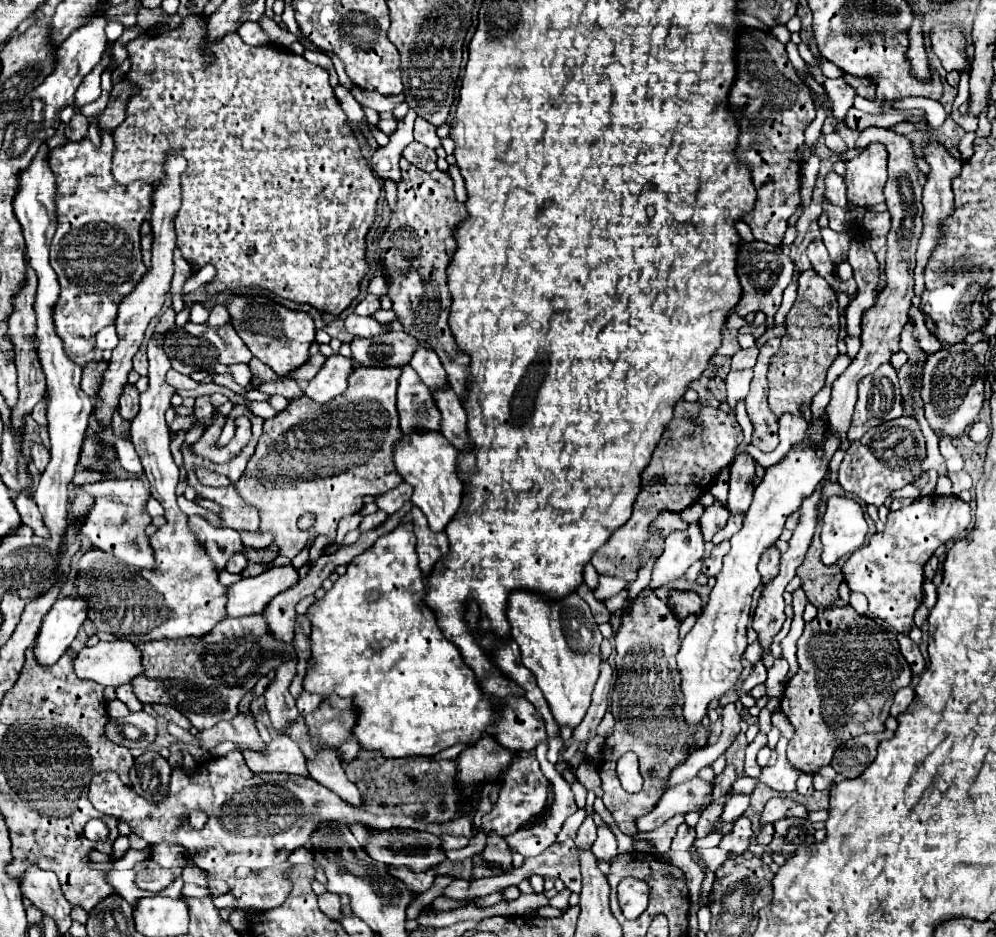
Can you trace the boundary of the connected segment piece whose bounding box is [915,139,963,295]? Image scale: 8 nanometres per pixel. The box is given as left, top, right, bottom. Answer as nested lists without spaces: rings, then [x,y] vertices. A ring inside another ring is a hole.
[[[929,139],[925,149],[923,149],[925,161],[929,163],[931,171],[927,173],[927,183],[923,185],[923,233],[919,239],[919,249],[917,249],[917,267],[915,267],[915,293],[921,295],[925,285],[923,285],[923,267],[927,265],[927,259],[931,257],[931,253],[935,251],[939,237],[941,237],[941,221],[951,215],[953,211],[953,191],[951,191],[951,181],[959,175],[959,169],[963,167],[961,159],[953,159],[949,155],[949,151],[943,147],[941,141],[937,139]]]

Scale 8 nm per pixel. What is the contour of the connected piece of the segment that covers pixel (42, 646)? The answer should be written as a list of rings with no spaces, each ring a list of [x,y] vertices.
[[[61,597],[45,615],[41,631],[35,641],[37,661],[45,667],[55,665],[57,659],[69,649],[77,637],[83,621],[87,619],[87,603],[79,597]]]

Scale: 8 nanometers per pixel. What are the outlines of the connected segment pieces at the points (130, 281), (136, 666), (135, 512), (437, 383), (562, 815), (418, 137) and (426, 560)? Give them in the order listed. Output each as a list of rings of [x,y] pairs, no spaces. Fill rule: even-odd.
[[[105,132],[100,136],[102,144],[99,149],[95,147],[91,149],[91,141],[83,139],[83,141],[67,143],[65,147],[55,149],[49,161],[49,167],[57,183],[55,201],[57,201],[57,213],[59,213],[57,233],[51,243],[51,267],[55,269],[61,283],[61,297],[53,311],[53,321],[55,321],[57,335],[65,343],[65,351],[71,357],[83,357],[95,349],[97,331],[115,323],[119,301],[123,301],[123,297],[127,297],[127,293],[131,293],[131,289],[139,283],[139,277],[147,273],[147,267],[141,261],[139,231],[141,231],[143,219],[151,211],[153,185],[145,181],[137,181],[125,187],[125,193],[123,193],[123,187],[119,183],[113,183],[113,175],[111,175],[115,149],[113,136]]]
[[[99,641],[93,647],[85,647],[77,659],[75,659],[75,673],[81,679],[91,679],[95,683],[101,685],[111,685],[111,687],[119,687],[119,685],[127,685],[131,683],[135,677],[143,675],[145,667],[141,663],[141,653],[139,649],[131,643],[131,641]]]
[[[115,479],[115,481],[101,481],[93,485],[83,485],[81,489],[95,495],[95,505],[79,527],[83,535],[93,541],[95,549],[111,553],[113,557],[137,567],[137,569],[155,569],[153,549],[149,537],[145,533],[147,525],[151,525],[151,517],[145,509],[149,501],[149,491],[145,489],[141,479]]]
[[[423,347],[417,349],[409,365],[419,373],[421,381],[423,381],[427,387],[439,389],[439,387],[443,387],[443,385],[449,385],[447,373],[445,373],[445,369],[443,369],[443,365],[441,365],[441,361],[439,361],[439,357],[437,357],[435,351],[423,349]]]
[[[541,741],[535,747],[535,756],[543,775],[553,783],[553,789],[557,793],[557,801],[555,801],[553,809],[545,815],[545,821],[539,821],[529,829],[519,829],[517,833],[513,833],[505,839],[509,849],[513,853],[521,853],[523,857],[531,857],[531,855],[535,857],[535,855],[543,853],[547,847],[551,847],[555,843],[555,837],[557,837],[563,821],[577,811],[571,787],[561,777],[561,773],[557,771],[555,765],[549,763],[546,756],[547,751],[547,741]]]
[[[417,117],[417,119],[415,119],[415,141],[417,141],[417,143],[423,143],[423,145],[429,147],[429,149],[441,147],[441,139],[437,137],[435,131],[437,131],[435,125],[431,125],[431,123],[425,121],[423,117]]]
[[[413,507],[403,521],[411,521],[415,527],[417,535],[417,555],[419,555],[419,565],[425,573],[425,577],[431,575],[431,569],[435,563],[449,553],[449,541],[445,533],[433,533],[427,525],[427,517],[421,513],[419,507]]]

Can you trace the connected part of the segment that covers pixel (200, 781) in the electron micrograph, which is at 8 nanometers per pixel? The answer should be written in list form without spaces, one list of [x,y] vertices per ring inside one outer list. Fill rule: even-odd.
[[[239,749],[227,753],[225,757],[197,765],[197,771],[191,777],[187,777],[183,769],[173,769],[171,783],[169,783],[169,795],[159,805],[149,803],[147,799],[137,795],[133,789],[125,787],[115,771],[103,771],[103,773],[93,775],[91,785],[89,785],[89,801],[103,815],[113,815],[119,821],[127,821],[131,825],[133,833],[143,837],[147,843],[161,843],[161,841],[181,843],[187,849],[185,857],[189,861],[193,861],[197,867],[201,867],[207,875],[223,879],[223,881],[227,881],[239,865],[245,865],[251,871],[263,871],[267,867],[285,863],[287,857],[297,847],[309,845],[311,833],[323,823],[343,823],[347,827],[353,823],[361,823],[371,829],[423,829],[437,837],[441,837],[441,835],[471,835],[477,829],[477,825],[473,823],[473,819],[469,815],[463,815],[463,817],[443,823],[443,825],[429,825],[429,823],[421,823],[421,821],[415,821],[415,819],[403,817],[403,815],[373,815],[369,811],[347,805],[333,791],[319,785],[311,777],[305,779],[305,777],[297,777],[297,775],[293,777],[287,773],[255,773],[245,765]],[[193,809],[205,811],[209,815],[209,821],[201,831],[193,831],[187,823],[187,815]],[[181,819],[185,821],[185,825],[181,829],[177,829],[177,823]]]

